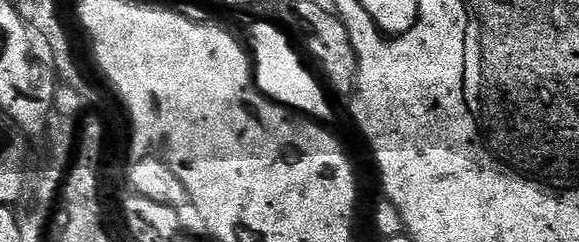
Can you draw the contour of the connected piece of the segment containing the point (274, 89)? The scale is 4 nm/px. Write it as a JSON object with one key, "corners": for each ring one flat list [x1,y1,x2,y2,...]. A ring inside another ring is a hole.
{"corners":[[271,21,254,23,249,28,248,34,252,37,250,57,254,63,254,81,260,93,289,111,302,116,303,121,310,124,312,128,318,130,323,127,324,124,320,118,325,116,326,110,320,103,323,102,326,94,322,91,315,76,304,67,304,62,310,68,313,67,315,73,320,76,326,72,324,62,320,62,320,58,316,58,316,54,312,54,312,50,303,50,303,57,301,57,297,47,290,41,289,35]]}

